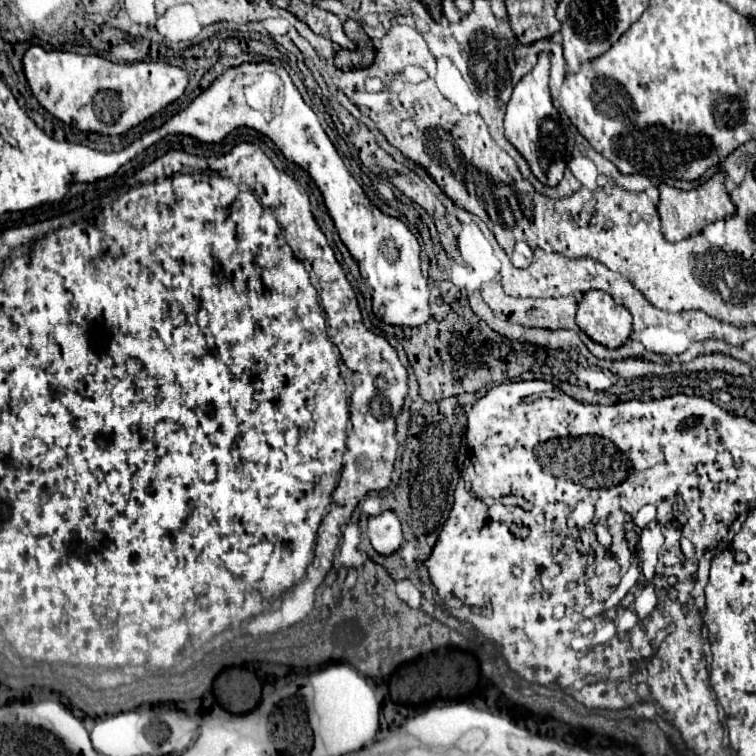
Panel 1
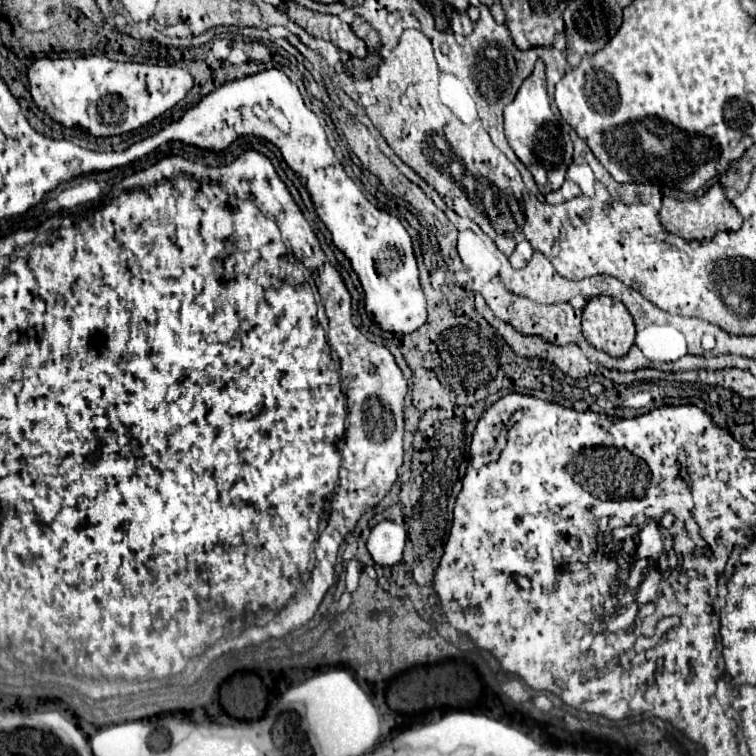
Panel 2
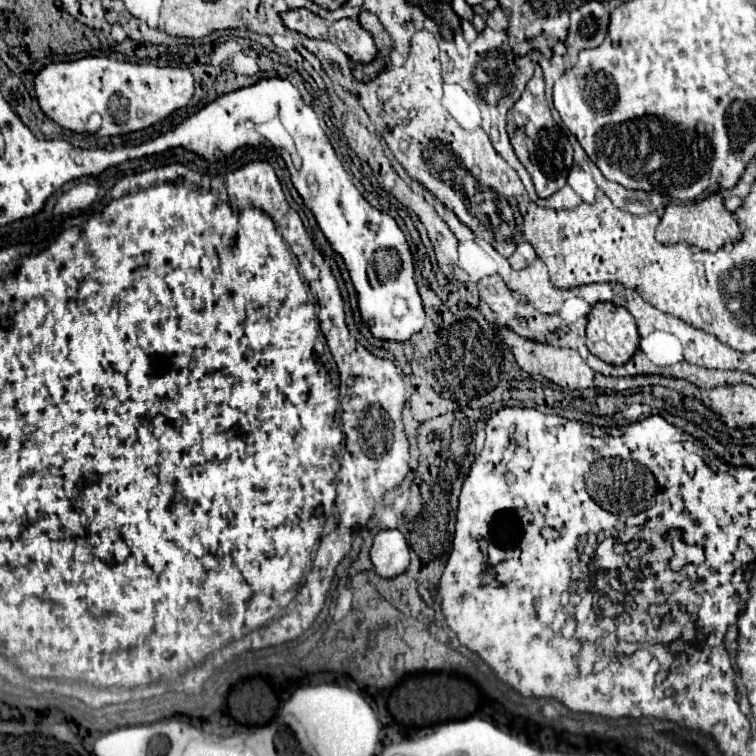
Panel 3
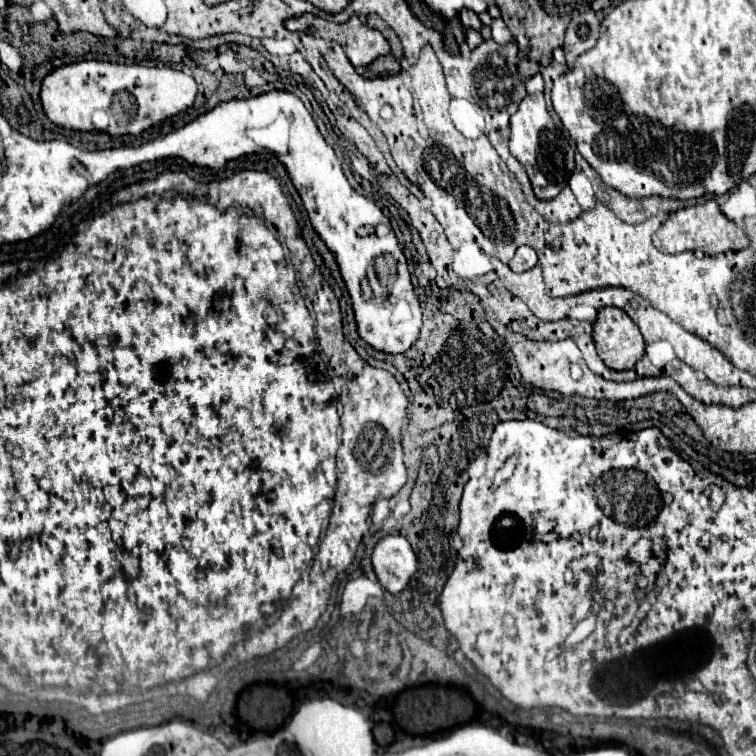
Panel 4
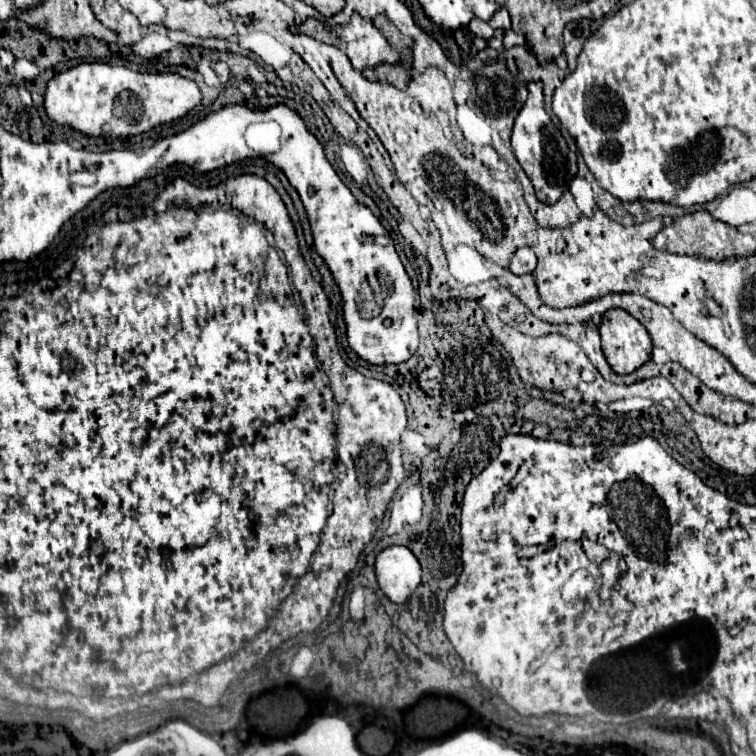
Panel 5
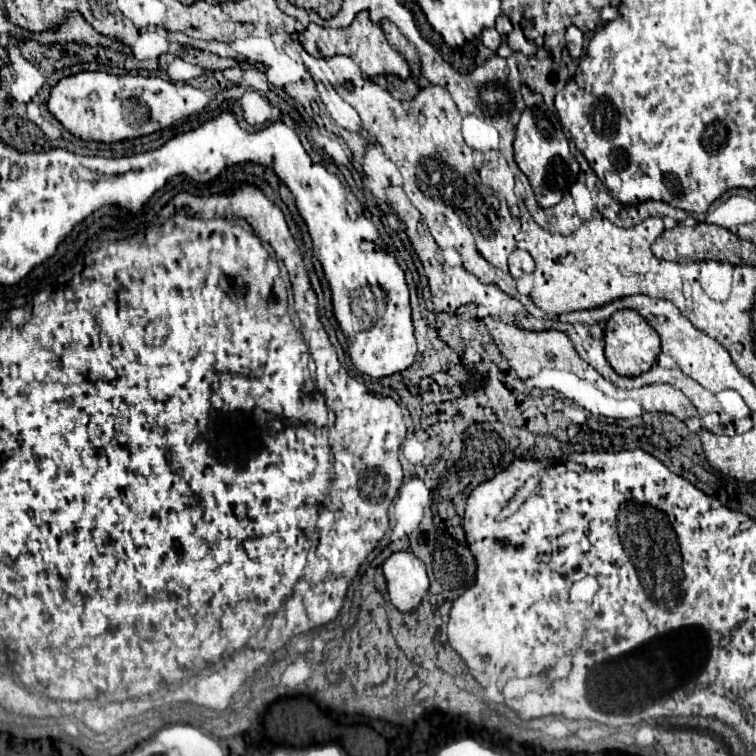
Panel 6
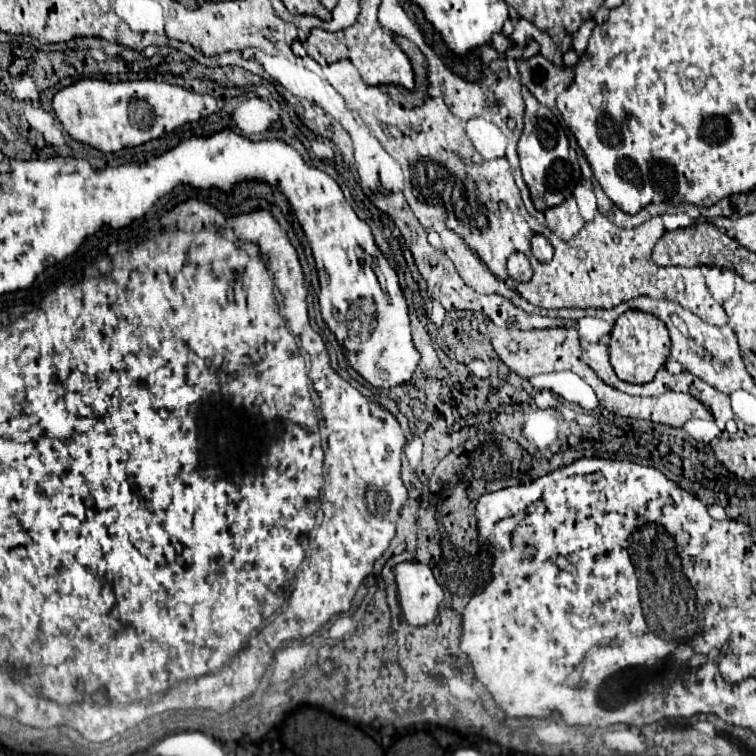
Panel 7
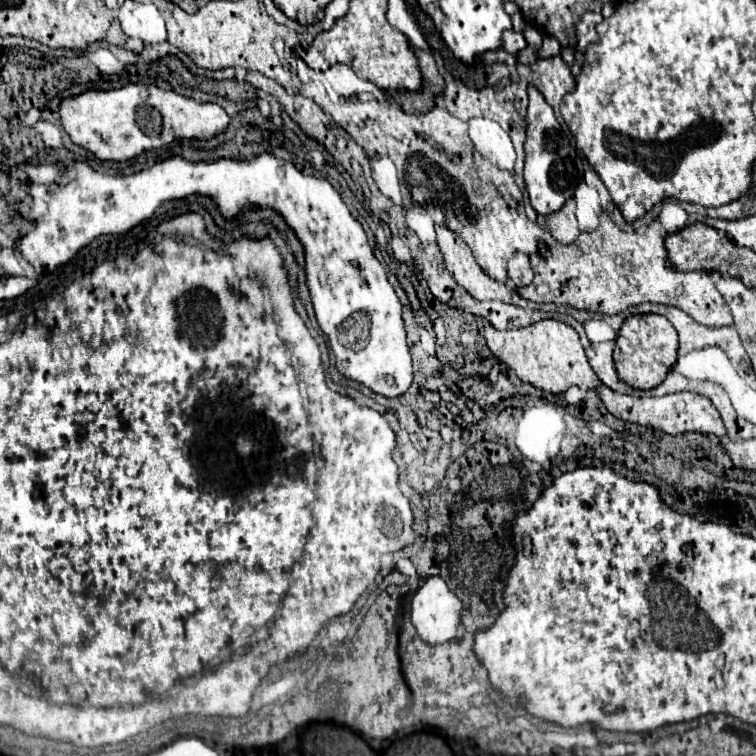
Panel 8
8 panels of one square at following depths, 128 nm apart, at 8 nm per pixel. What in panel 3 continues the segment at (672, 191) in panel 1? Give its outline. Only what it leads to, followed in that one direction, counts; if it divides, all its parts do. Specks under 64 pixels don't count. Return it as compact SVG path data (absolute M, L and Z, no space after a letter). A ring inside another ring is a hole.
M712 194L710 198L694 204L668 204L666 212L656 228L656 240L660 244L690 244L698 246L700 250L710 250L716 252L726 244L734 244L742 240L742 232L738 228L738 222L734 214L730 214L724 204L720 194Z

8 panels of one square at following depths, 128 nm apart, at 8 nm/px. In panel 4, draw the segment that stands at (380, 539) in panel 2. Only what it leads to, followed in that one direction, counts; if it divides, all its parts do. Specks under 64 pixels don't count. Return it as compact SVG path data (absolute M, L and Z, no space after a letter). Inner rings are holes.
M404 536L382 538L372 552L374 572L390 594L398 596L418 572L418 558Z

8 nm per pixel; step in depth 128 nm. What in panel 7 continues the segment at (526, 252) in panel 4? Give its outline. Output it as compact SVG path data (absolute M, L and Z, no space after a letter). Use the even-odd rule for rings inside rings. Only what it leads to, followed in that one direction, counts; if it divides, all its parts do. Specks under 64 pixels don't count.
M520 252L512 254L508 258L508 274L516 280L516 282L528 282L532 278L532 266L528 262L528 258Z

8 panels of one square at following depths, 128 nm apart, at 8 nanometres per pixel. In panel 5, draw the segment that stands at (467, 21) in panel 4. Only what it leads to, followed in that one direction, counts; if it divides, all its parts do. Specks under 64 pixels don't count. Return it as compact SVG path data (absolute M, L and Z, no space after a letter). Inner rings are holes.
M474 18L474 20L468 24L468 28L470 28L476 36L480 36L480 38L484 38L484 40L490 40L490 38L494 36L494 30L490 28L490 24L484 22L484 20L478 20L478 18Z

